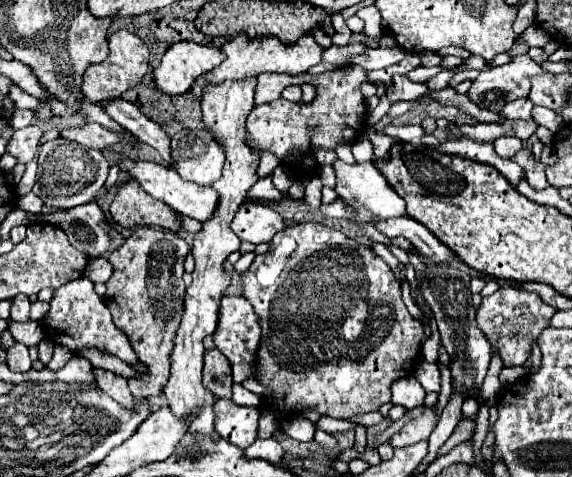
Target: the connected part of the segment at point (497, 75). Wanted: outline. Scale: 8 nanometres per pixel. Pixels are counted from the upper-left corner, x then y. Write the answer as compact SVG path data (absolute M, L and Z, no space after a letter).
M514 56L508 64L480 72L466 96L482 110L502 112L502 106L530 94L530 78L544 74L530 56Z

